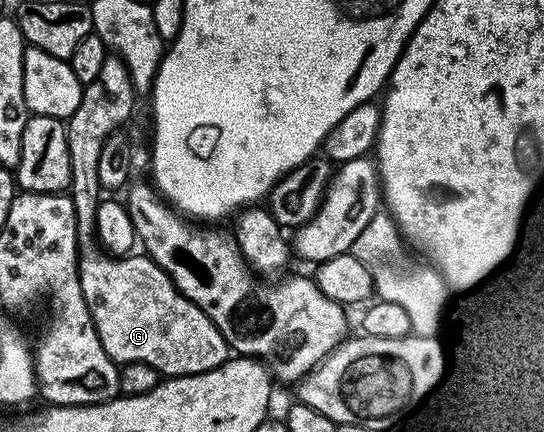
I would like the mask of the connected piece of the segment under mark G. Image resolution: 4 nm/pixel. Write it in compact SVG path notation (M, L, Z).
M110 54L106 62L102 62L102 70L98 70L98 78L84 85L82 102L78 102L78 110L68 117L68 145L70 146L70 195L74 202L76 215L76 243L78 245L78 263L80 266L80 285L86 298L86 306L92 315L94 326L98 330L98 338L102 342L102 350L117 365L145 364L159 372L161 377L189 376L202 374L206 370L214 370L219 364L229 359L230 349L218 326L210 322L210 318L194 302L190 302L172 284L172 279L157 266L147 255L109 254L102 250L96 238L96 215L102 199L102 189L98 182L98 154L102 151L102 142L110 138L114 131L123 129L124 123L132 116L132 103L138 100L137 93L132 91L132 79L128 67L115 54Z

